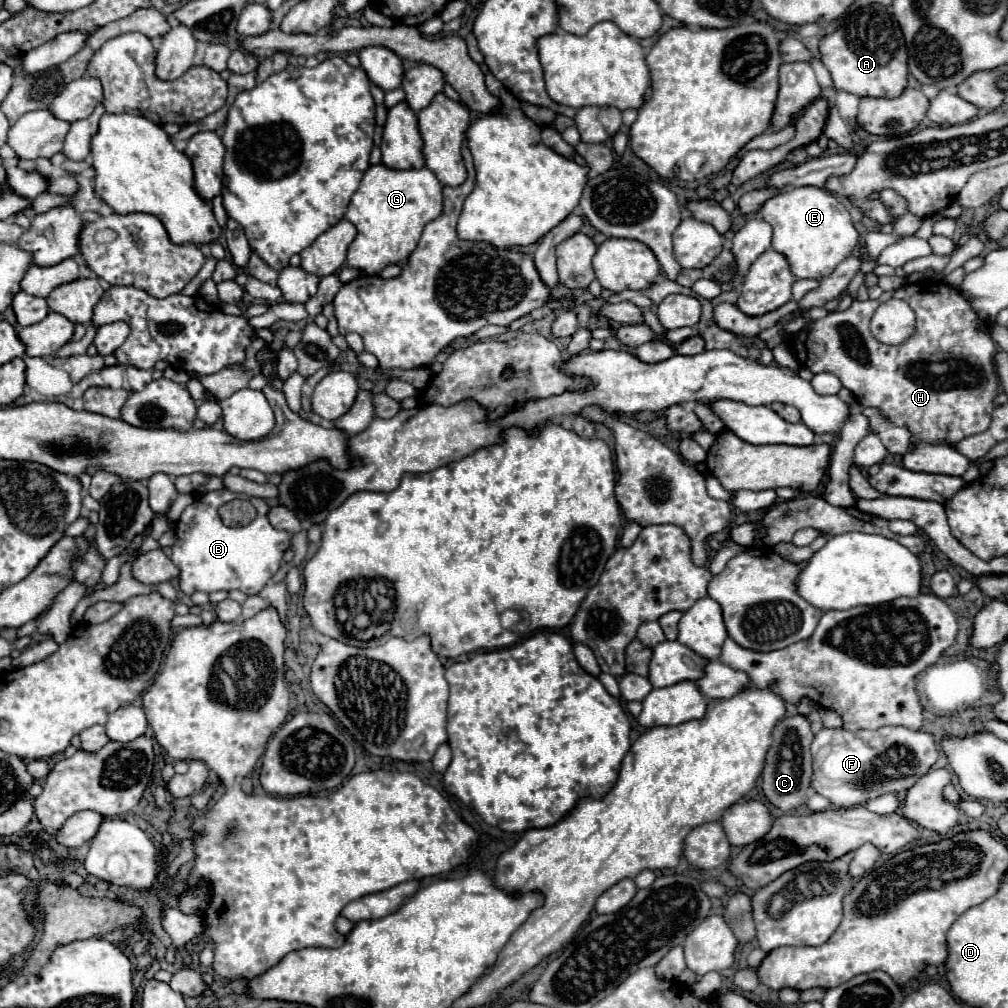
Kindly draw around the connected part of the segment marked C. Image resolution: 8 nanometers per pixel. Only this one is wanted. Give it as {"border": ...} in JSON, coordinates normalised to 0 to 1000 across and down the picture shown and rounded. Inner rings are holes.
{"border":[[[798,709],[778,711],[770,723],[768,723],[768,737],[760,749],[760,761],[756,767],[756,785],[760,793],[776,803],[786,805],[798,799],[800,789],[804,787],[806,777],[806,749],[804,749],[804,737],[808,733],[808,727],[804,725],[804,717]]]}

